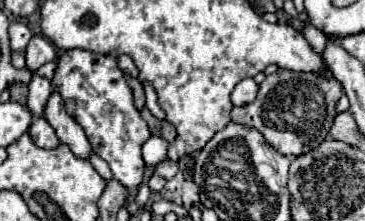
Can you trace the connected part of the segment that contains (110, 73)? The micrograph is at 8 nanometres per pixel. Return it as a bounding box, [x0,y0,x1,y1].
[51,50,151,190]

